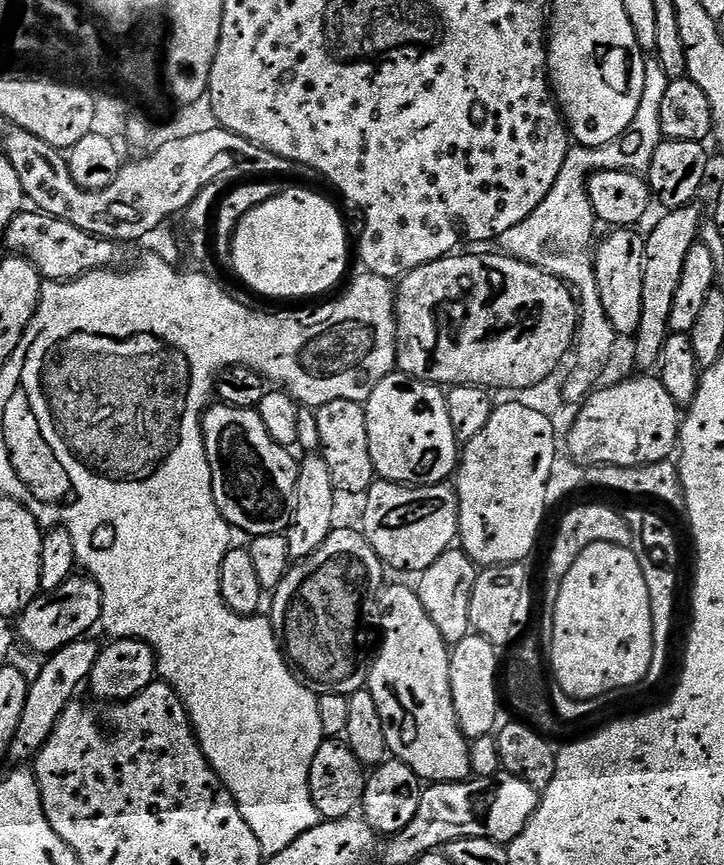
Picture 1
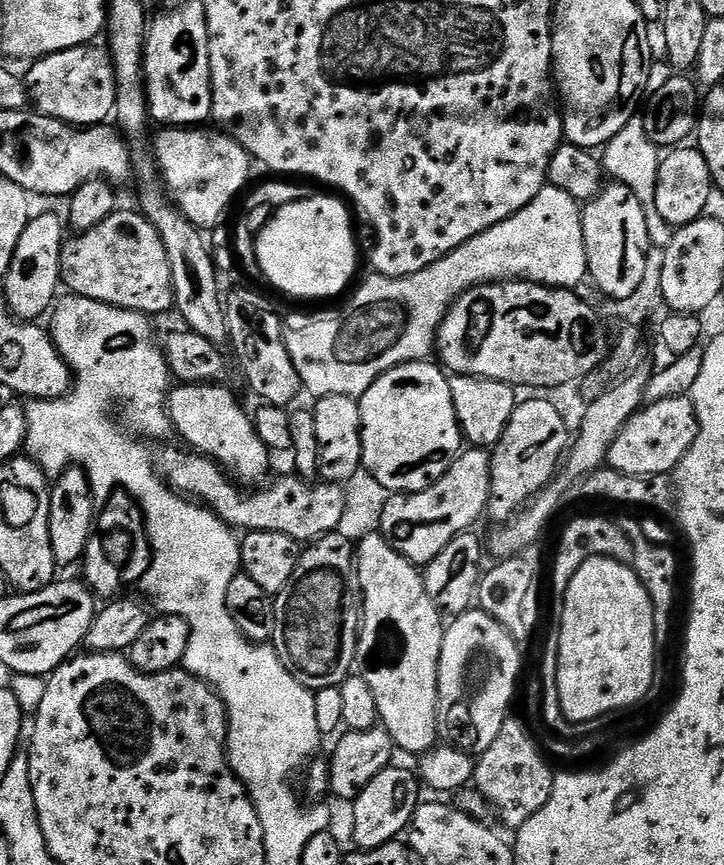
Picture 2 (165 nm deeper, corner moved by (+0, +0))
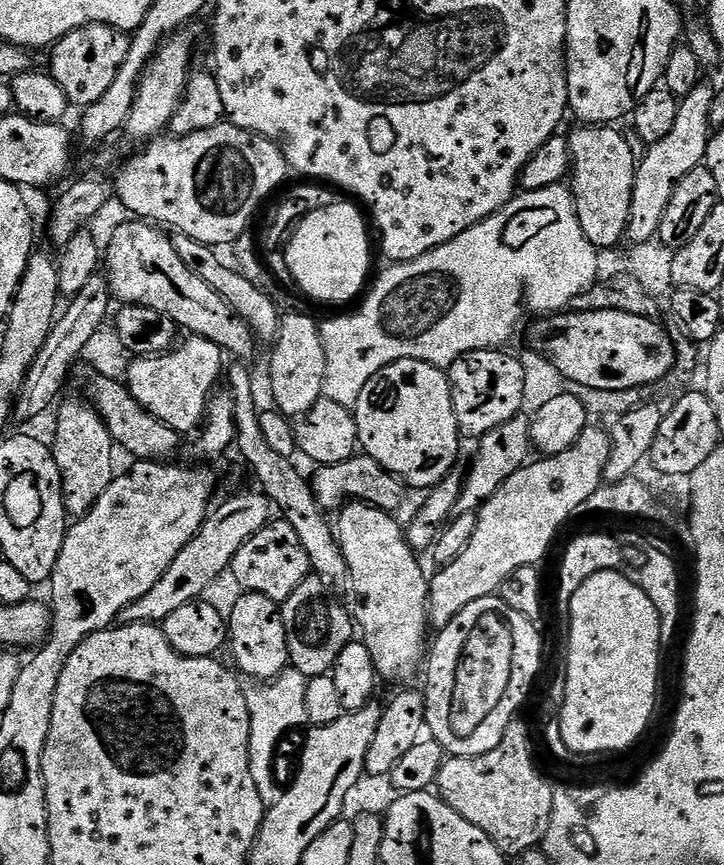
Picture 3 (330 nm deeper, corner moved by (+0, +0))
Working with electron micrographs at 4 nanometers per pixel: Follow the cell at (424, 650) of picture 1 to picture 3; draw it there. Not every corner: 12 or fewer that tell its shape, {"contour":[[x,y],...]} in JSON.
{"contour":[[395,515],[334,531],[350,615],[384,680],[426,660],[429,577]]}

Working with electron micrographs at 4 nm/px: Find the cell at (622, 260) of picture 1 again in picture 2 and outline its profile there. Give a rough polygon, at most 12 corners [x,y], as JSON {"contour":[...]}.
{"contour":[[605,183],[580,221],[587,279],[610,300],[648,279],[648,216]]}

